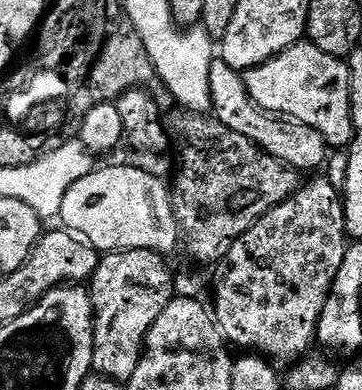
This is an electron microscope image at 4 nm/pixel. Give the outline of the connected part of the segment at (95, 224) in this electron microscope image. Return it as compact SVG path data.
M96 167L85 178L81 178L81 182L73 182L73 186L69 186L69 194L65 194L65 202L61 202L59 216L66 231L82 236L103 254L128 252L138 248L168 254L181 244L179 223L171 205L168 185L166 188L153 173L146 172L143 168Z

